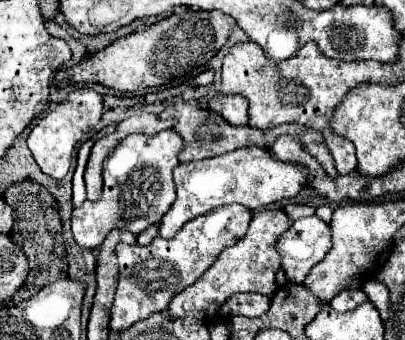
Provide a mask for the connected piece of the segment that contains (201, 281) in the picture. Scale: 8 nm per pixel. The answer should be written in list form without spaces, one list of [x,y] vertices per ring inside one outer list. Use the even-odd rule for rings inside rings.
[[[267,209],[253,215],[251,225],[247,233],[233,245],[227,247],[217,261],[185,291],[175,295],[167,307],[169,315],[175,317],[201,317],[211,319],[217,315],[219,307],[235,293],[261,293],[261,295],[273,295],[277,289],[275,273],[281,269],[281,257],[275,249],[277,237],[287,231],[293,225],[293,221],[287,217],[283,209]]]

